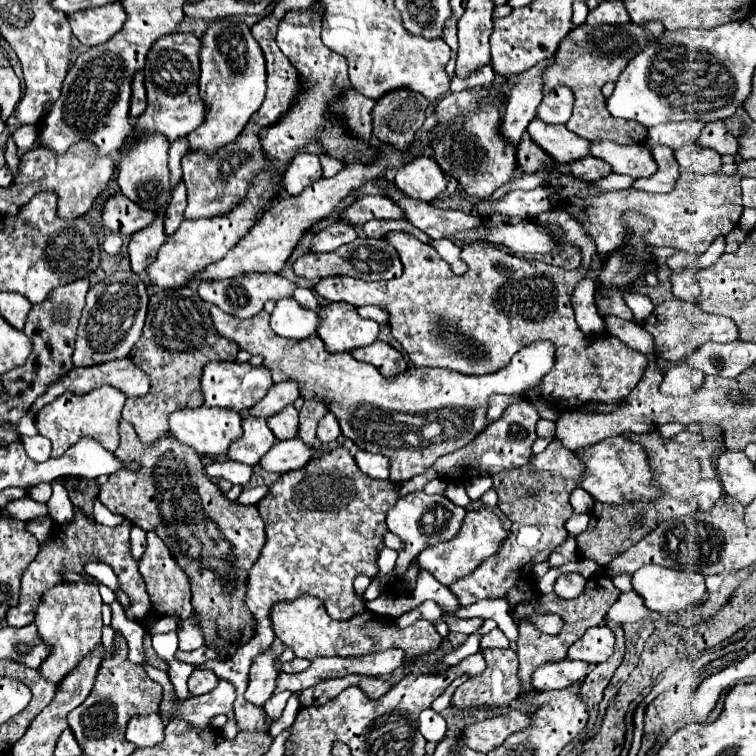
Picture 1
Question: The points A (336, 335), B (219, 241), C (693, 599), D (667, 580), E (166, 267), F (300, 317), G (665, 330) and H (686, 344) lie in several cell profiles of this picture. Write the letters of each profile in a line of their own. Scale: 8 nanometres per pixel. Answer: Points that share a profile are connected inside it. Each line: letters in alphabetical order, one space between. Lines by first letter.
A
B E
C D
F
G H

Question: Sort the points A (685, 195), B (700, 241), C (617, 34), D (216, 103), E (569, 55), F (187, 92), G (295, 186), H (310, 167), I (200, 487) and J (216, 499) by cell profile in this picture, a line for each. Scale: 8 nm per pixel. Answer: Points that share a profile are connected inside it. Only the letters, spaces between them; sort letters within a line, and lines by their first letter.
A B
C E
D
F
G H
I J

